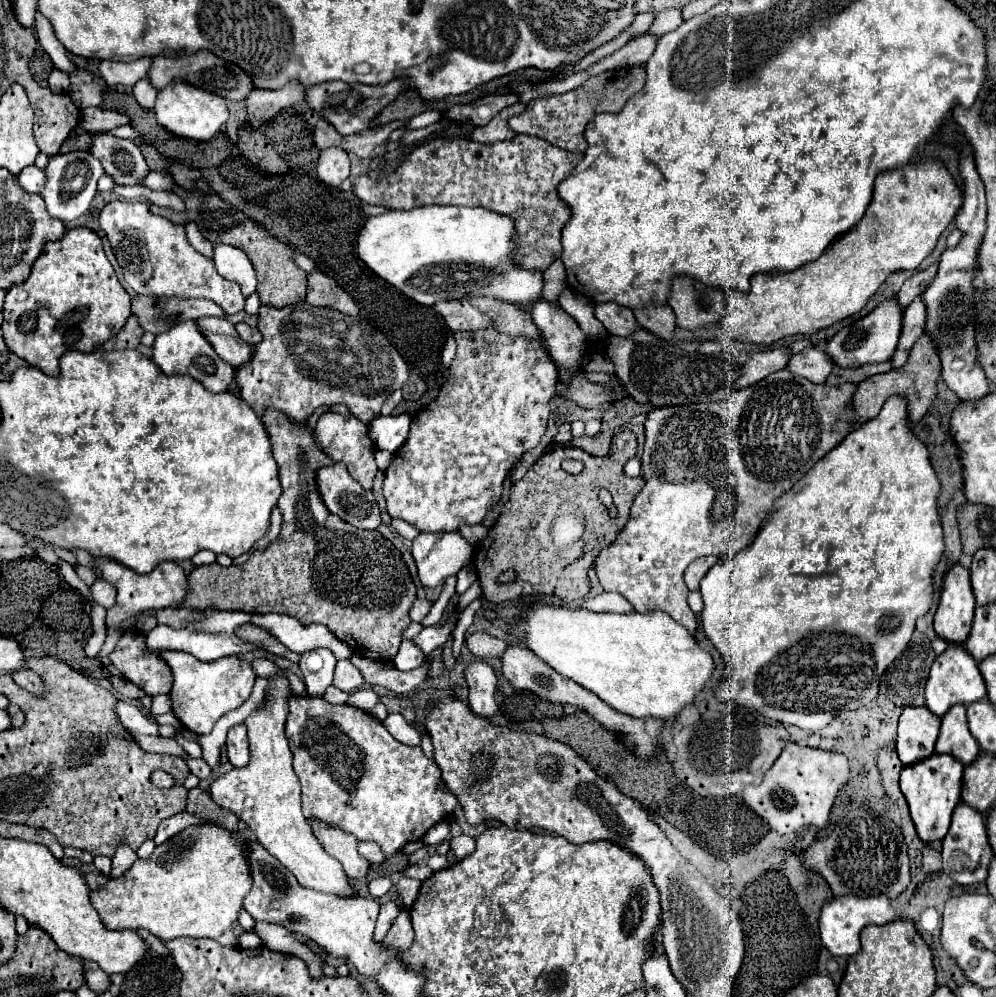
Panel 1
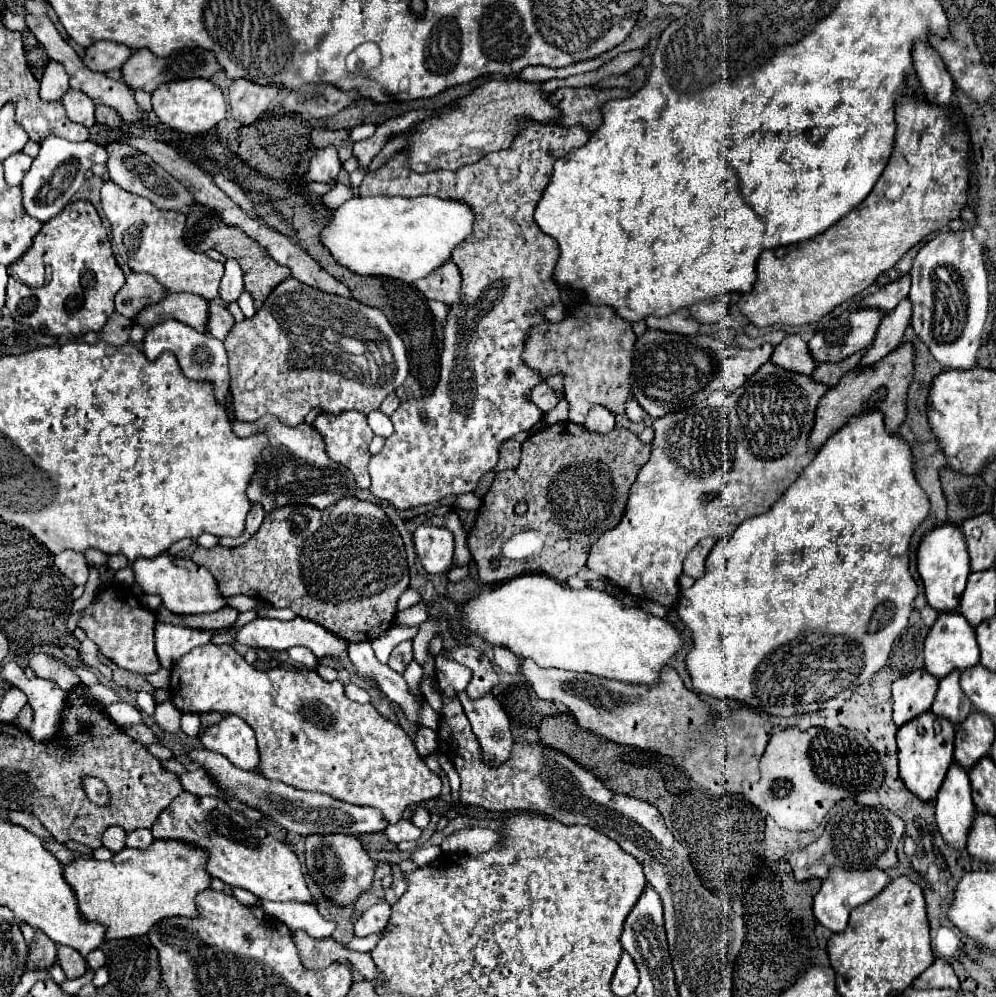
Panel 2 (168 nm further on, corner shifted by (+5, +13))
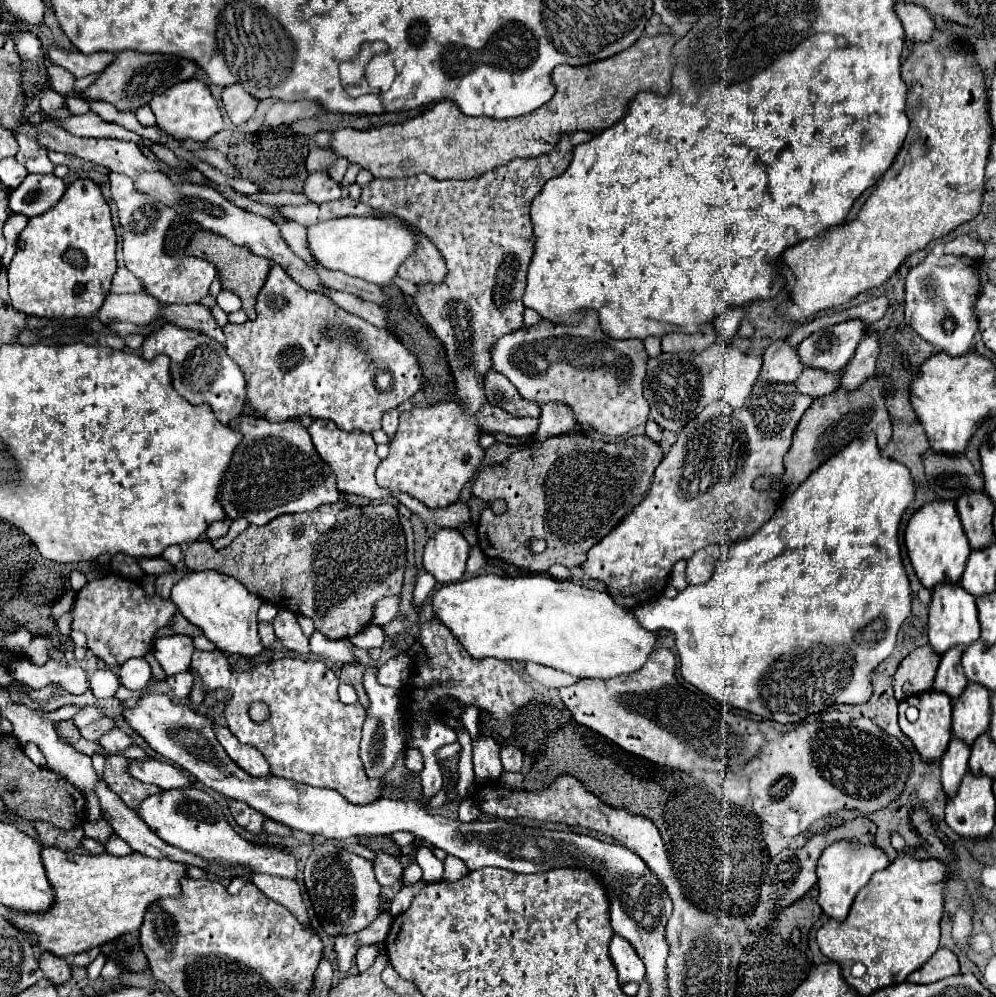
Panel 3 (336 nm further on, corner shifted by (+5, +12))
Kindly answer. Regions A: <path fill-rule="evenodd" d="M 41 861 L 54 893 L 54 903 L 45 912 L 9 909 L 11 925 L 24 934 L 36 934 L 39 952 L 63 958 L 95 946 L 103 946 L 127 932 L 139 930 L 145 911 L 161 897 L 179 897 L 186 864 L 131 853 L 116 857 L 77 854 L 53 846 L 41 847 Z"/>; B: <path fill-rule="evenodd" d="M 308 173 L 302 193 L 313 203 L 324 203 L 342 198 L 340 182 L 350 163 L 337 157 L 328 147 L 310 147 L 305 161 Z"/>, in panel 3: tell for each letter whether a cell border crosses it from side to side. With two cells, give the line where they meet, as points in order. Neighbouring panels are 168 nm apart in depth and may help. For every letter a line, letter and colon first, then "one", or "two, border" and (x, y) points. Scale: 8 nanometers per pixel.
A: one
B: two, border (308, 175), (320, 170), (339, 183)

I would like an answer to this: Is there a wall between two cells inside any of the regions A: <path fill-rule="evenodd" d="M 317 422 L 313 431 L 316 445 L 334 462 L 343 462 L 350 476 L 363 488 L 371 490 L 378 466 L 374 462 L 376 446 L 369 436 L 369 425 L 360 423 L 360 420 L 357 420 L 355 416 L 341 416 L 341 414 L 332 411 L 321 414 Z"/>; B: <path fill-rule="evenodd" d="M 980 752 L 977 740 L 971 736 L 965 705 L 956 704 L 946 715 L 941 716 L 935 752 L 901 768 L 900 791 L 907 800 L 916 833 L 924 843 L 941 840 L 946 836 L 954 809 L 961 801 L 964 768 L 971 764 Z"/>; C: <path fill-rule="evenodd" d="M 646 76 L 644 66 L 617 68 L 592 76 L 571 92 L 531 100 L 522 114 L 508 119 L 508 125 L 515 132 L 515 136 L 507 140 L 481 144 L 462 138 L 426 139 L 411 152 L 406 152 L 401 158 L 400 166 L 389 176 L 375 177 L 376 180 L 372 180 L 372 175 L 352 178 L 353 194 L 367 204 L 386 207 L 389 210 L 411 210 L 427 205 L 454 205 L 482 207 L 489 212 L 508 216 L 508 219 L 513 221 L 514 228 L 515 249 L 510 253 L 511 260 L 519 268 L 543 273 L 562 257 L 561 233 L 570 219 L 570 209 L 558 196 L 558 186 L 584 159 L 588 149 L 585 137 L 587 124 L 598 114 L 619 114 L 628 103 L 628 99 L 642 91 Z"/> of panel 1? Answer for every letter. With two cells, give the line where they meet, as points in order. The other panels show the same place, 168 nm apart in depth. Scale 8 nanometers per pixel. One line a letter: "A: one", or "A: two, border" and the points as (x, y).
A: one
B: two, border (935, 751), (953, 755), (964, 767)
C: two, border (515, 134), (523, 132), (536, 135), (558, 147), (584, 153)

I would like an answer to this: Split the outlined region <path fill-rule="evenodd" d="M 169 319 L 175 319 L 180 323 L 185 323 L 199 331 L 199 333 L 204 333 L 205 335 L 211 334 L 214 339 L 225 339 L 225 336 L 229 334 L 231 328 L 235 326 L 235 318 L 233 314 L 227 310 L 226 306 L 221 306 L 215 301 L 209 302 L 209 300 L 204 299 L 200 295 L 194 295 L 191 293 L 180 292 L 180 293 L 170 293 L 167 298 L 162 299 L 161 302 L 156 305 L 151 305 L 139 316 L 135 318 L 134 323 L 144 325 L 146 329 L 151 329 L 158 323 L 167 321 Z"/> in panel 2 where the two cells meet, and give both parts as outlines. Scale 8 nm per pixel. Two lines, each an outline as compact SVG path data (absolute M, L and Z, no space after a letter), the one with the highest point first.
M180 292L170 293L167 298L162 299L156 305L151 305L139 316L134 323L144 325L146 329L151 329L158 323L175 319L180 323L185 323L205 335L210 334L208 330L208 308L210 302L200 295Z
M215 301L210 302L208 308L208 330L214 339L225 339L231 328L235 326L233 314L226 306L221 306Z

